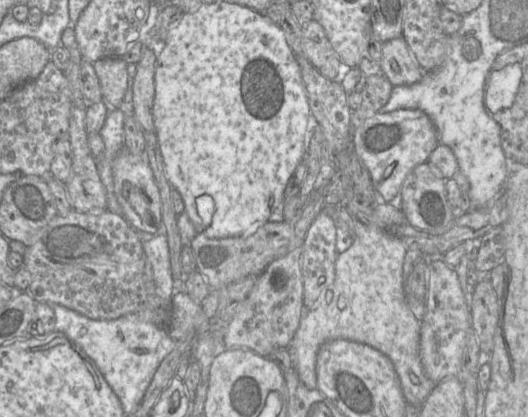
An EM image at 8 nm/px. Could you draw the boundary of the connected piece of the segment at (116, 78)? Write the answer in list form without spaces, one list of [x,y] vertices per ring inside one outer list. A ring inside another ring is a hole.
[[[103,58],[93,62],[100,82],[103,101],[119,108],[128,85],[127,63],[120,58]]]

